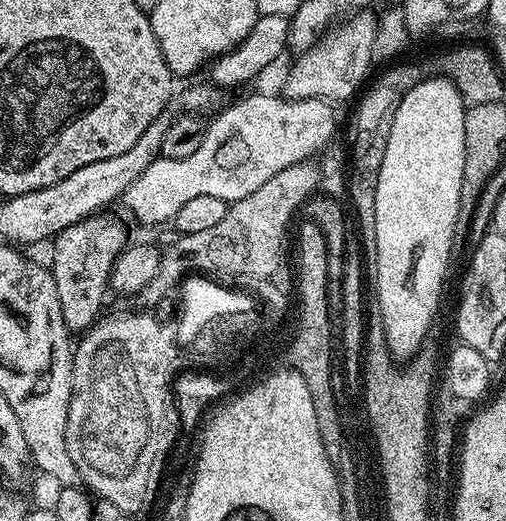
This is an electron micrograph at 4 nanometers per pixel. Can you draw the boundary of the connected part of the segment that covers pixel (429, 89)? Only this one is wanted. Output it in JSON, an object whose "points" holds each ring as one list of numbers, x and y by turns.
{"points":[[427,77,417,83,407,93,404,101,400,101,400,109,396,109,396,117,392,121,392,133,388,133,386,152,383,164,380,165,379,184,376,185,376,253,372,257,375,263,374,271,378,274,378,306,384,333,388,336,388,344,397,352,414,351,417,339,422,339,422,331,428,330,428,325,439,314,438,302,442,299,442,282,446,279,446,270,450,267,450,255,455,254,454,231,457,229,457,213,460,209,460,185,464,177,464,157,466,156,466,113,468,107,463,103,462,95,453,82,446,77]]}

